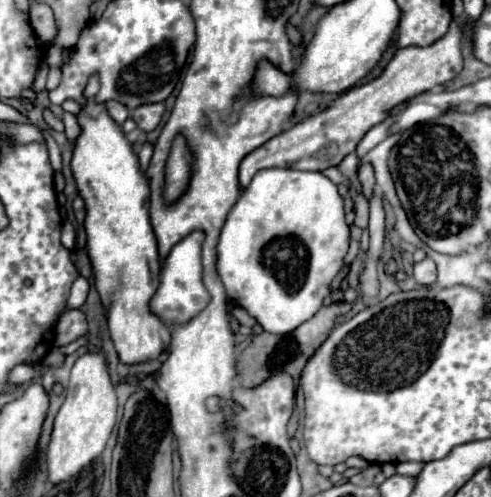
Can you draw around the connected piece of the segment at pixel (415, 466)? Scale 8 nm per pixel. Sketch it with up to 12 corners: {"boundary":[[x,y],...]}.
{"boundary":[[423,461],[397,463],[397,473],[419,475]]}

